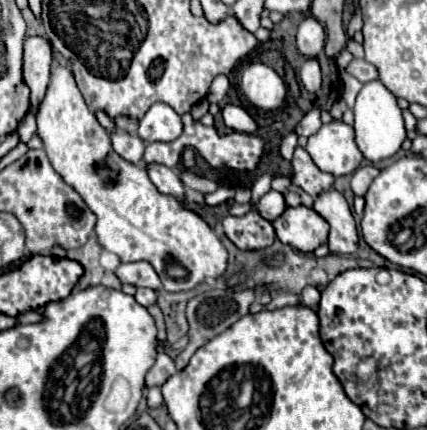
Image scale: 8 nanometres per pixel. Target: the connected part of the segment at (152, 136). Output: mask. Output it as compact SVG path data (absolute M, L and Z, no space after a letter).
M157 103L139 121L137 133L145 143L169 143L183 133L183 121L169 105Z

